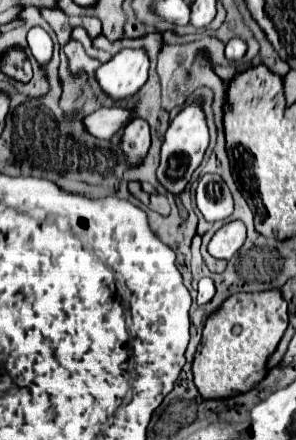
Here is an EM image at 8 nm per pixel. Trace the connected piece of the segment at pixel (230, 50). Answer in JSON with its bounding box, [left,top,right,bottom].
[226,37,248,61]

